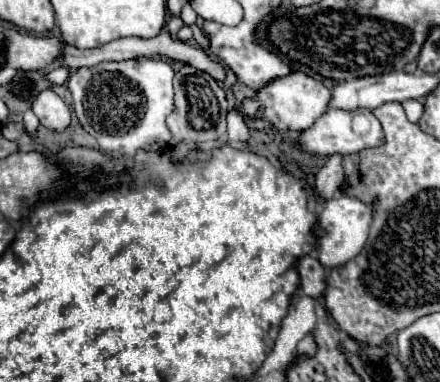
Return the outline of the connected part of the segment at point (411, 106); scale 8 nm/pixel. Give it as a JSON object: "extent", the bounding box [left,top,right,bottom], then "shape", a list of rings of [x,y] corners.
{"extent":[403,99,423,123],"shape":[[[409,99],[409,101],[403,103],[403,107],[405,107],[405,113],[407,113],[407,119],[417,123],[419,121],[419,113],[423,113],[423,103],[417,101],[417,99]]]}

